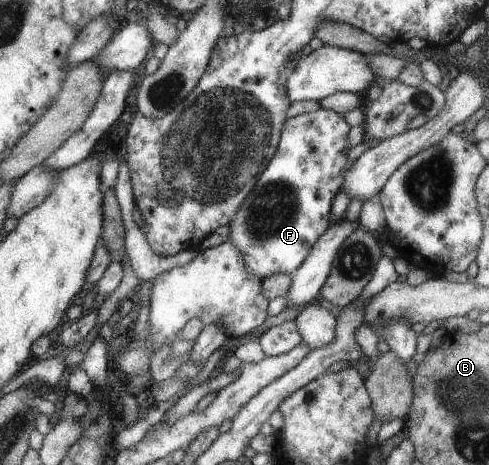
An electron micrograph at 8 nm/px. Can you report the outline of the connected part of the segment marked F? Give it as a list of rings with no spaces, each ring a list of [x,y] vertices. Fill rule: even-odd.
[[[318,107],[315,111],[296,114],[287,118],[282,128],[281,142],[278,143],[276,154],[270,159],[268,166],[258,176],[257,184],[249,192],[249,196],[242,200],[241,206],[234,214],[234,220],[229,222],[228,240],[238,248],[246,270],[262,281],[270,274],[281,272],[292,274],[306,260],[306,256],[313,248],[313,244],[324,234],[330,216],[330,206],[334,196],[342,186],[346,156],[344,152],[350,150],[347,143],[347,133],[350,128],[342,113]]]

